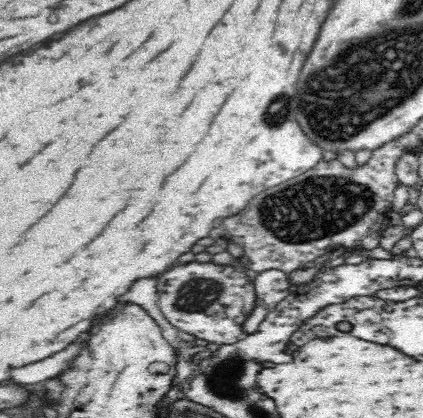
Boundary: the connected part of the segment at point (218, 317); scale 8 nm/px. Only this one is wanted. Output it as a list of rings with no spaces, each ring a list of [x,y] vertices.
[[[213,261],[179,264],[159,276],[157,294],[165,318],[197,339],[223,345],[233,344],[247,336],[242,326],[255,304],[254,282],[239,266],[219,265]]]

